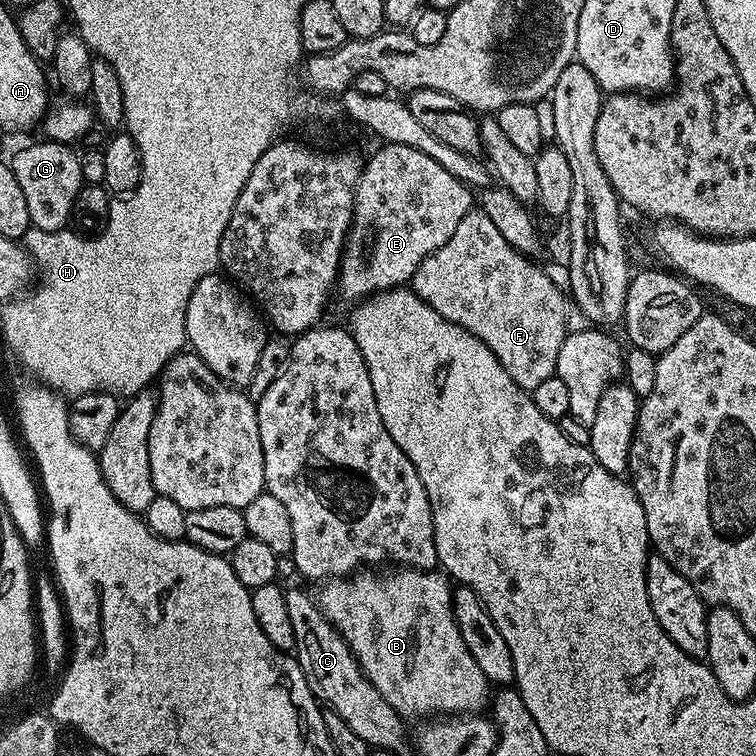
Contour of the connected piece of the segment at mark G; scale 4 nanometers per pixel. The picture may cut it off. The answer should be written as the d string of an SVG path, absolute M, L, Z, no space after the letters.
M40 138L37 144L28 144L10 157L12 173L22 186L26 210L30 210L31 227L58 232L69 227L68 219L76 212L76 199L84 187L82 166L75 147L59 144L56 140Z

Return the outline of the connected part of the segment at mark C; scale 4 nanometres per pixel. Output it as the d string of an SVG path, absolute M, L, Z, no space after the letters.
M289 587L284 597L294 629L294 655L317 701L325 705L328 703L327 707L345 719L350 730L354 730L354 734L358 734L358 738L362 738L369 749L381 748L390 754L396 754L406 751L408 744L410 748L410 736L408 740L408 732L404 729L405 717L399 716L394 706L390 706L390 702L386 702L386 698L374 690L342 634L338 634L326 614L322 614L319 603L313 597L311 600L300 588Z

